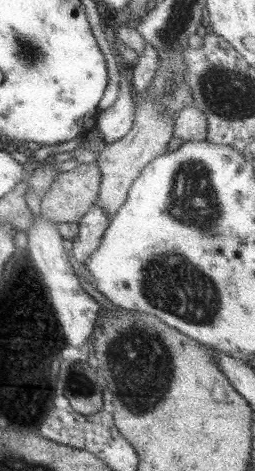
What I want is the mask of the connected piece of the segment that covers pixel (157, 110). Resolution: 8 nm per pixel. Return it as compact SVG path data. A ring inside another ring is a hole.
M148 86L137 102L133 127L126 136L109 142L100 152L96 164L101 172L101 185L96 199L98 205L111 219L127 201L129 188L139 177L142 169L156 157L167 152L167 144L173 137L175 113L166 113L162 105L156 103L156 97L150 95Z

